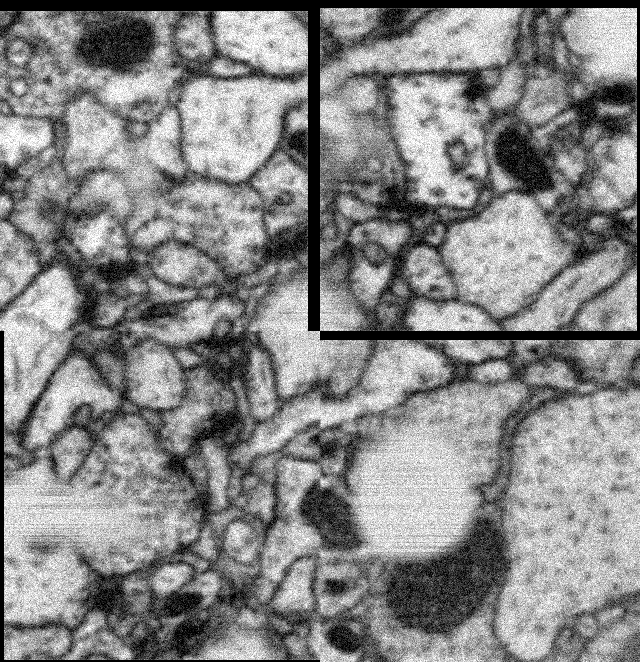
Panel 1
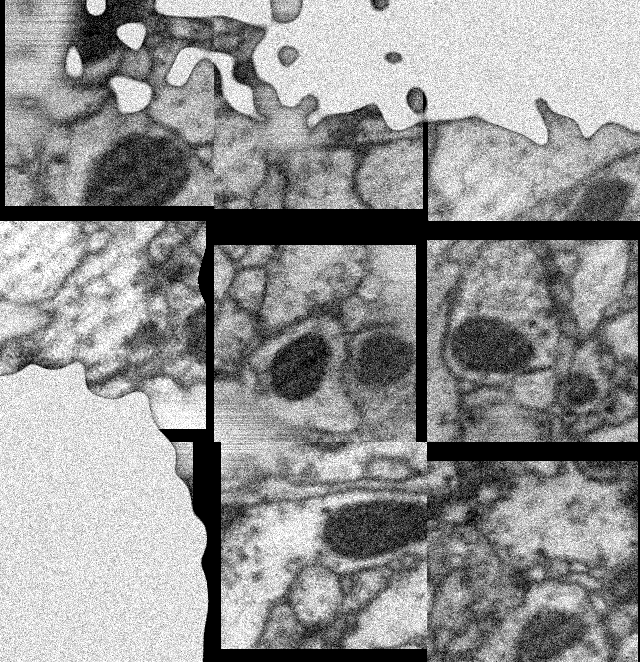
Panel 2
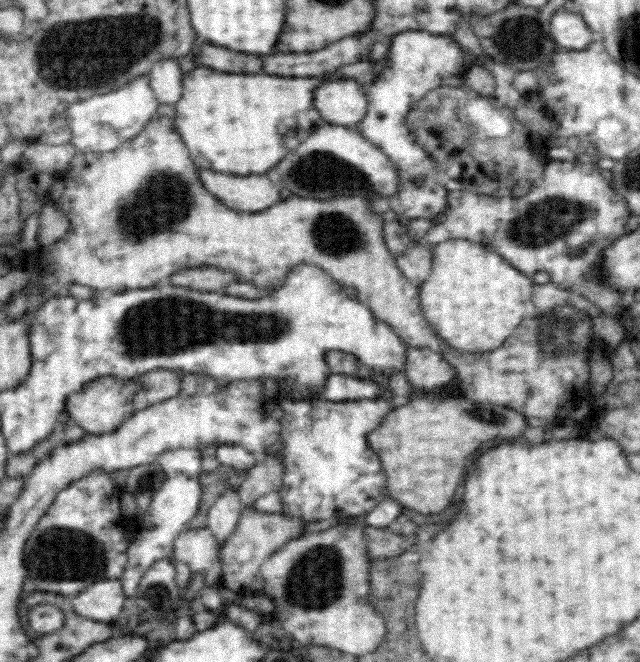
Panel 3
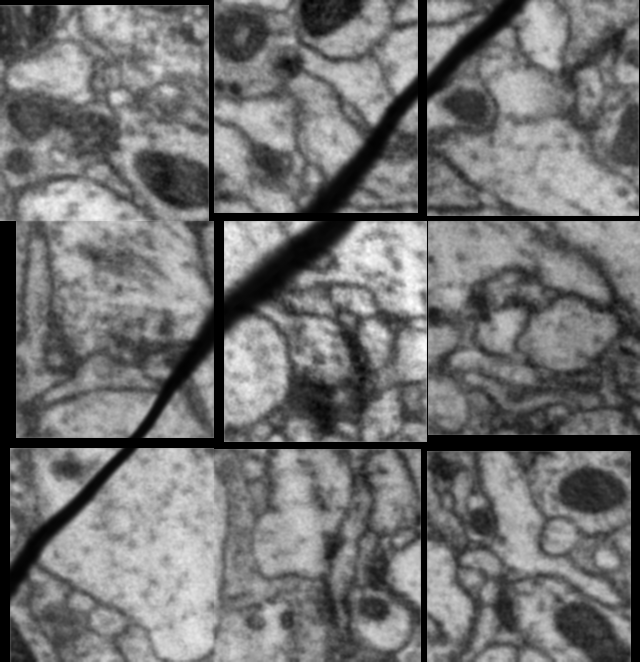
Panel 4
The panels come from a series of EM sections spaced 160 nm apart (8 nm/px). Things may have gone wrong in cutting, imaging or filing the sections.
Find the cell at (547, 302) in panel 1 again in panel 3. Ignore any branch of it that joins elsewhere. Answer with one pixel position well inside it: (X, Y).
(426, 369)

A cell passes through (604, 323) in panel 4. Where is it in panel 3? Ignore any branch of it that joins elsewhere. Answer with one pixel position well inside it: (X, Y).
(98, 407)

